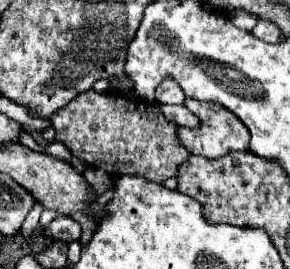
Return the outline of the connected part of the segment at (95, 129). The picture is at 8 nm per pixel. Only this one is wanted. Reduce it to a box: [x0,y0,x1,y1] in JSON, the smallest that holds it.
[51,89,191,183]

